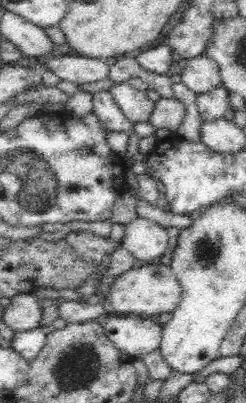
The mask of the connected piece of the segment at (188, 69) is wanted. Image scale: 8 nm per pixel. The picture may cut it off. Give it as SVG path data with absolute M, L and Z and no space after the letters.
M205 55L190 59L181 71L182 82L197 95L223 86L218 65Z

